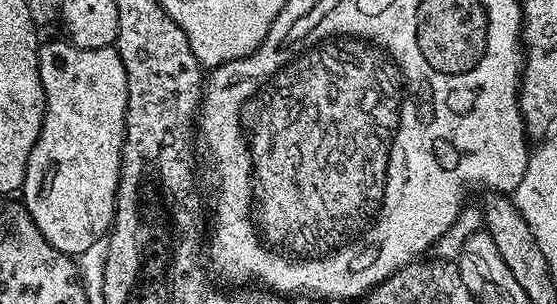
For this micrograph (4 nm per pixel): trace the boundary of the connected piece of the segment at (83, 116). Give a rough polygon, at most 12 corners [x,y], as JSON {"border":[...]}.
{"border":[[40,47],[21,203],[78,258],[115,221],[118,47]]}

